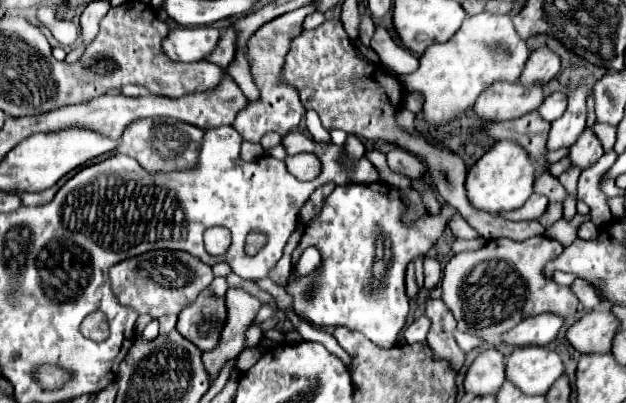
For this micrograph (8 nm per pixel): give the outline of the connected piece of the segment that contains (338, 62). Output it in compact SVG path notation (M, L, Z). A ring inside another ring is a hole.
M326 20L318 28L304 30L300 36L296 36L290 44L286 64L280 72L280 80L298 90L304 108L318 112L320 122L326 130L344 130L364 140L386 140L416 156L424 156L428 160L432 182L438 194L442 196L442 200L452 204L458 210L458 214L484 240L510 238L510 240L522 242L532 236L544 234L544 228L536 220L510 222L490 212L480 212L478 208L470 204L466 194L468 170L464 162L446 150L436 150L434 146L426 144L424 138L410 134L408 130L398 126L396 114L402 110L402 96L404 96L402 82L394 74L386 72L384 68L378 68L376 64L360 58L354 42L348 38L340 20Z

